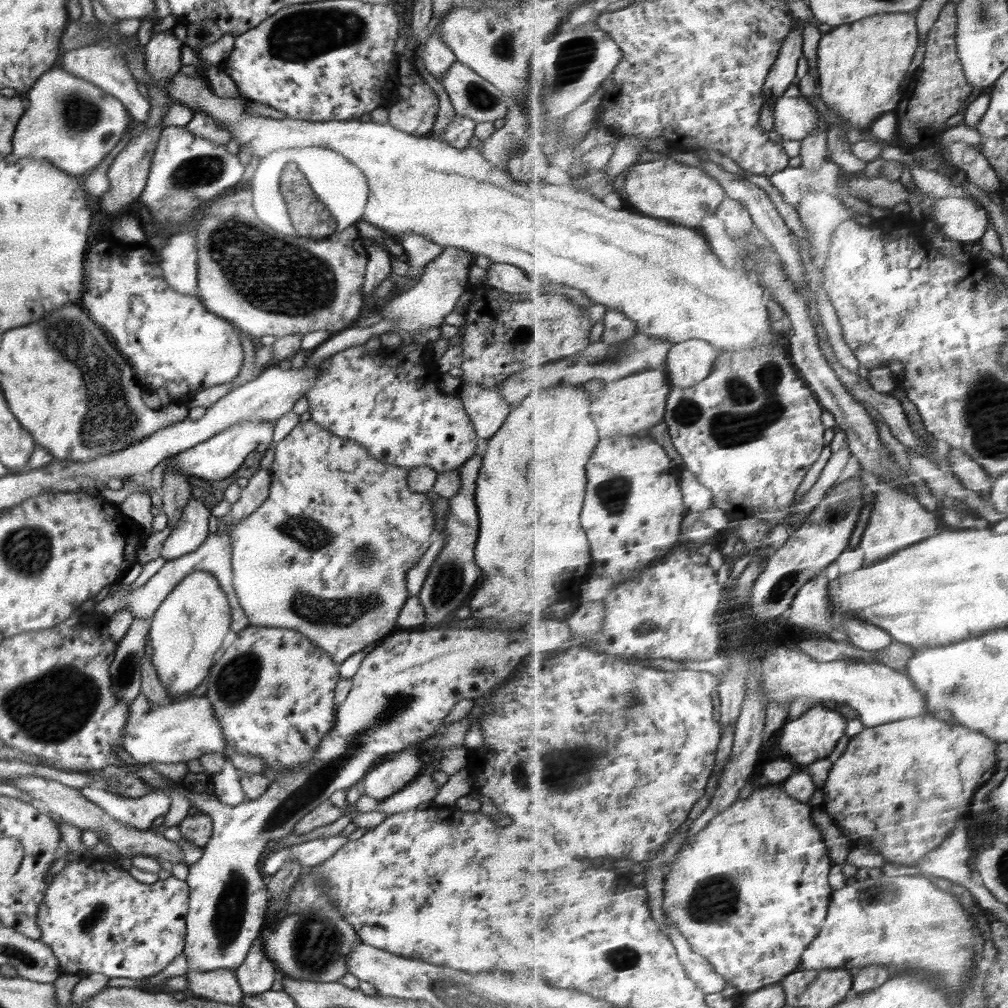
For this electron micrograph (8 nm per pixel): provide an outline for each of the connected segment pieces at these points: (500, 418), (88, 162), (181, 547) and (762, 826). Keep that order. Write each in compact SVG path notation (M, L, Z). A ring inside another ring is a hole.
M468 382L462 383L458 397L472 422L477 440L486 444L512 410L512 406L500 396L498 386L484 388Z
M62 66L41 74L27 93L30 106L18 121L12 138L11 152L17 157L48 159L65 173L83 177L124 142L124 136L130 130L132 118L124 105L110 93L67 72Z
M193 495L182 511L178 525L171 530L166 541L162 542L160 556L166 561L195 551L208 538L208 522L211 510Z
M782 786L756 790L746 800L738 799L728 810L718 814L702 832L692 837L689 844L683 848L683 852L677 855L678 859L674 861L672 871L667 876L665 914L668 914L672 918L671 922L677 925L677 928L686 938L689 938L696 952L706 956L714 968L726 977L729 984L737 986L743 992L751 994L764 987L782 982L789 974L795 973L798 968L802 967L804 953L819 937L819 934L823 933L824 926L827 925L827 918L834 897L834 887L831 883L834 863L830 858L830 848L824 842L824 834L822 834L820 826L814 822L814 811L813 806L793 798Z

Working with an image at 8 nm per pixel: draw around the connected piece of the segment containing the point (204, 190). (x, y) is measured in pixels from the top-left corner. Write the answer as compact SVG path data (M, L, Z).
M167 126L162 130L160 140L156 142L156 150L152 154L146 186L139 201L150 209L150 214L154 216L154 220L166 222L166 224L168 222L170 224L182 222L182 228L184 228L184 224L190 225L205 204L235 188L242 180L244 172L245 167L240 163L238 155L228 152L227 145L198 137L198 135L190 133L186 127Z

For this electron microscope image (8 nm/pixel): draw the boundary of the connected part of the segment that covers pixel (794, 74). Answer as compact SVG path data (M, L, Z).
M792 29L792 34L788 37L788 41L784 43L783 52L776 61L775 68L772 69L768 77L767 85L764 86L765 100L783 97L784 92L794 84L794 80L798 78L798 66L800 60L804 56L804 29Z

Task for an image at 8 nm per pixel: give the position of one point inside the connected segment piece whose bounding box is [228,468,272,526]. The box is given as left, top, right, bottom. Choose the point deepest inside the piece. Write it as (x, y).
(255, 493)

